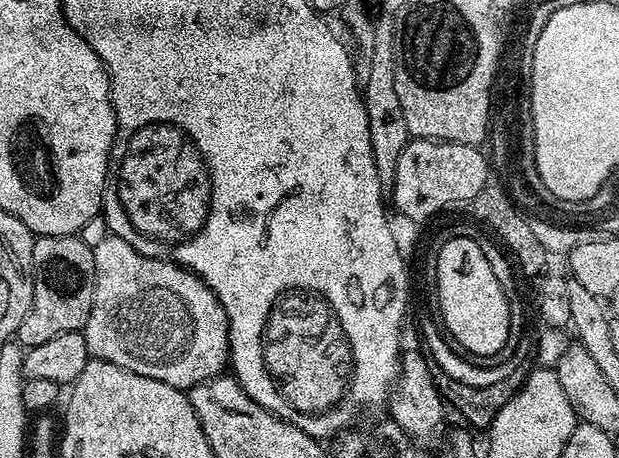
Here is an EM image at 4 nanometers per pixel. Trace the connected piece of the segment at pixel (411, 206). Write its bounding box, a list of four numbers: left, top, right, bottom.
[389,138,489,222]

